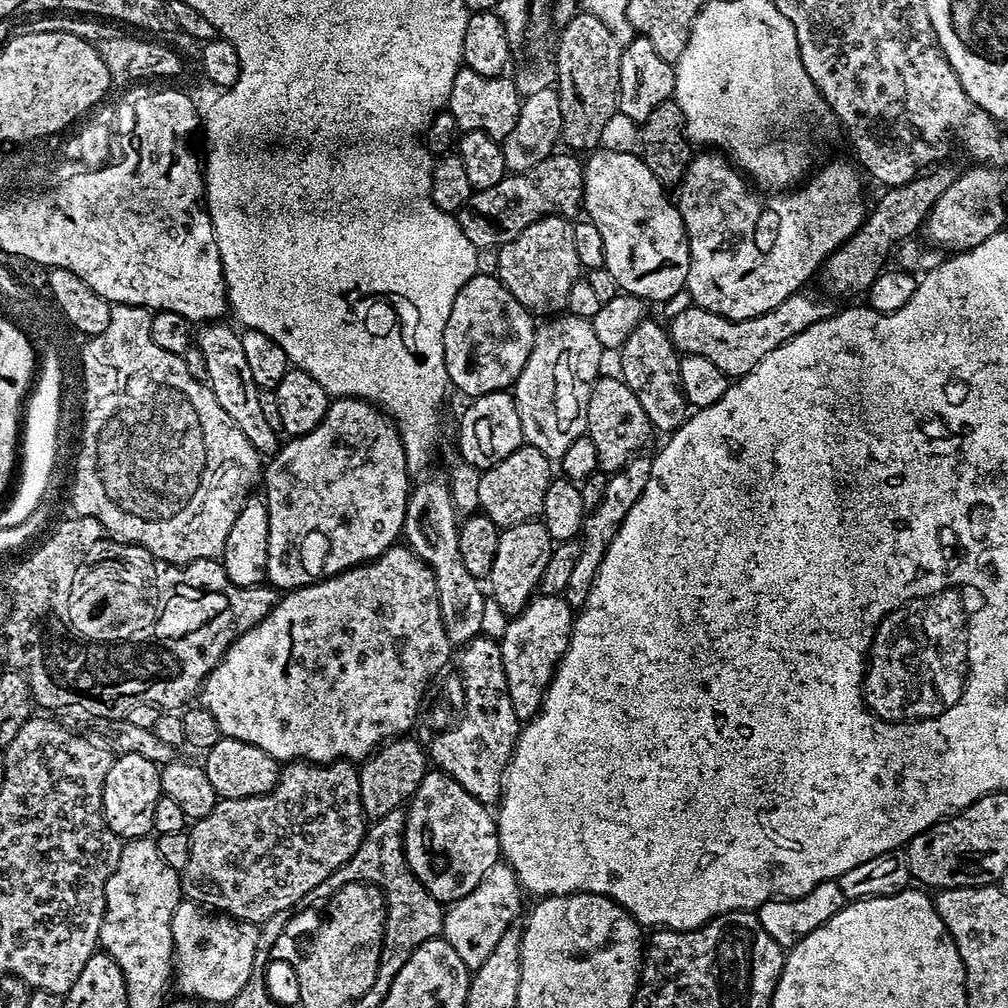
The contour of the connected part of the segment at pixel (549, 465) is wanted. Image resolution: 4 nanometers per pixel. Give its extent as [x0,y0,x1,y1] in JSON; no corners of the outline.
[479,446,553,530]

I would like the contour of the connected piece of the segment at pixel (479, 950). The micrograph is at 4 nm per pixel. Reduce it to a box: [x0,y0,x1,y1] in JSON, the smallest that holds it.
[442,860,524,971]

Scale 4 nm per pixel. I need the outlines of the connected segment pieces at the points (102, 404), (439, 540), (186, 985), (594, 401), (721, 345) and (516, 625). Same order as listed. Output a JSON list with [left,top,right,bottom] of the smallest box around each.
[[70,304,262,565],[402,480,486,646],[172,899,260,1005],[586,374,654,474],[666,290,834,378],[498,594,574,721]]

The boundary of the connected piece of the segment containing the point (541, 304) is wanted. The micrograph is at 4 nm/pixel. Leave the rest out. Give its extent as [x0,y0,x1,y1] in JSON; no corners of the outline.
[495,216,582,318]

